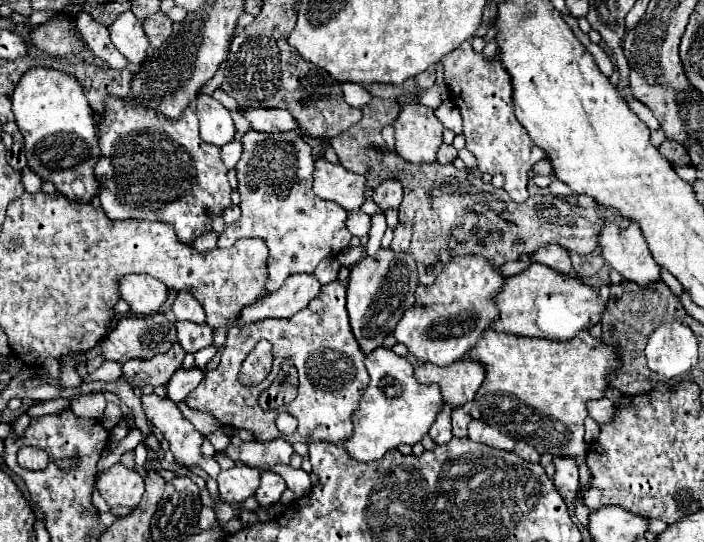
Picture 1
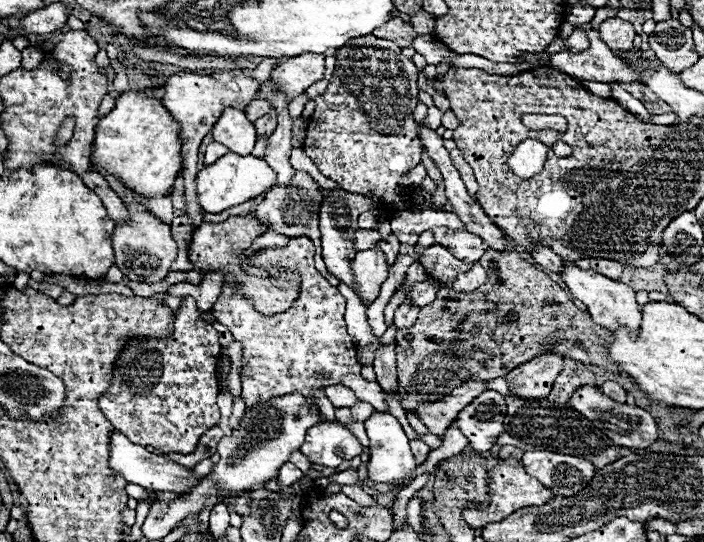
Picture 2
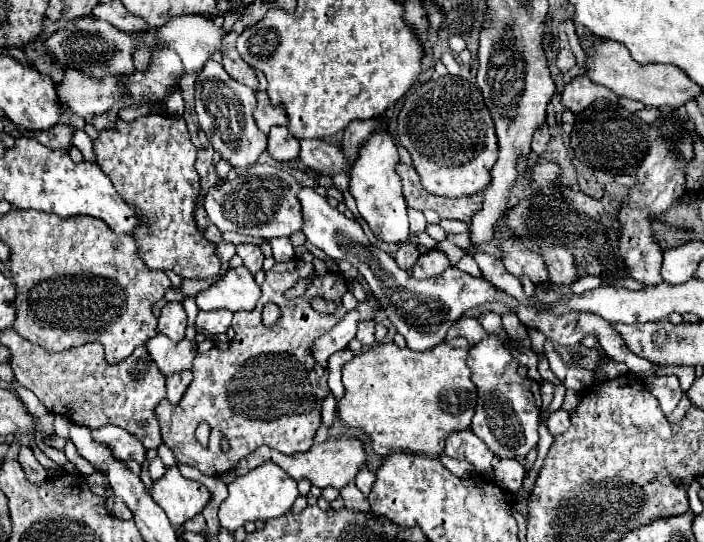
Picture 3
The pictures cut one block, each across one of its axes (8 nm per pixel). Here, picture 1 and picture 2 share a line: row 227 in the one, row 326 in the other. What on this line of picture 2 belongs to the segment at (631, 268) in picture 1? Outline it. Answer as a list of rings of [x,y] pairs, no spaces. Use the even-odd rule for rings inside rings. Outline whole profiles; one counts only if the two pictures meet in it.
[[[564,262],[560,276],[566,282],[568,290],[572,292],[572,296],[586,304],[586,310],[590,312],[592,320],[598,326],[604,326],[608,330],[614,330],[618,326],[628,326],[632,332],[638,332],[638,324],[640,324],[638,308],[640,306],[636,304],[636,298],[634,298],[636,292],[630,286],[626,286],[622,282],[616,282],[616,280],[610,280],[610,278],[598,274],[598,272],[582,270],[574,262]]]

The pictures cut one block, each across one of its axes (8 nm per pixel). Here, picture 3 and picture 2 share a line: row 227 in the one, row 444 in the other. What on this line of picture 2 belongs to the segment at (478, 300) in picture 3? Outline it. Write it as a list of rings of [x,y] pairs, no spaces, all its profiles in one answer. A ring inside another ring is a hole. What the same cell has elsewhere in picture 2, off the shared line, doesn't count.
[[[318,424],[308,430],[306,442],[300,452],[318,466],[336,468],[344,460],[352,460],[362,454],[362,444],[354,434],[340,424]]]

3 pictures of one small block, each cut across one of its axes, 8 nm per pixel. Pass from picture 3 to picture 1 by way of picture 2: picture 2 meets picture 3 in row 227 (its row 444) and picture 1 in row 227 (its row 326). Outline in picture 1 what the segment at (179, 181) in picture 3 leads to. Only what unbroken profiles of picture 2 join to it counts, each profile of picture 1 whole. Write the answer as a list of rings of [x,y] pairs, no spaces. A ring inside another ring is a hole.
[[[106,96],[104,98],[104,114],[98,122],[98,128],[100,128],[100,160],[94,168],[94,174],[96,174],[96,180],[100,184],[98,188],[98,200],[100,200],[100,206],[102,210],[106,212],[106,216],[110,220],[160,220],[160,222],[170,222],[176,230],[176,236],[182,244],[190,244],[200,238],[202,234],[208,234],[212,232],[212,218],[210,214],[214,216],[222,216],[226,208],[232,206],[232,200],[230,200],[230,194],[232,194],[232,188],[230,188],[230,182],[226,178],[228,170],[220,158],[220,148],[218,146],[210,146],[206,144],[204,140],[200,140],[200,132],[198,132],[198,116],[192,108],[186,108],[186,112],[182,112],[182,116],[178,120],[170,120],[166,116],[162,116],[160,112],[154,112],[154,110],[148,110],[146,106],[138,104],[136,100],[126,100],[126,98],[118,98],[118,96]]]

